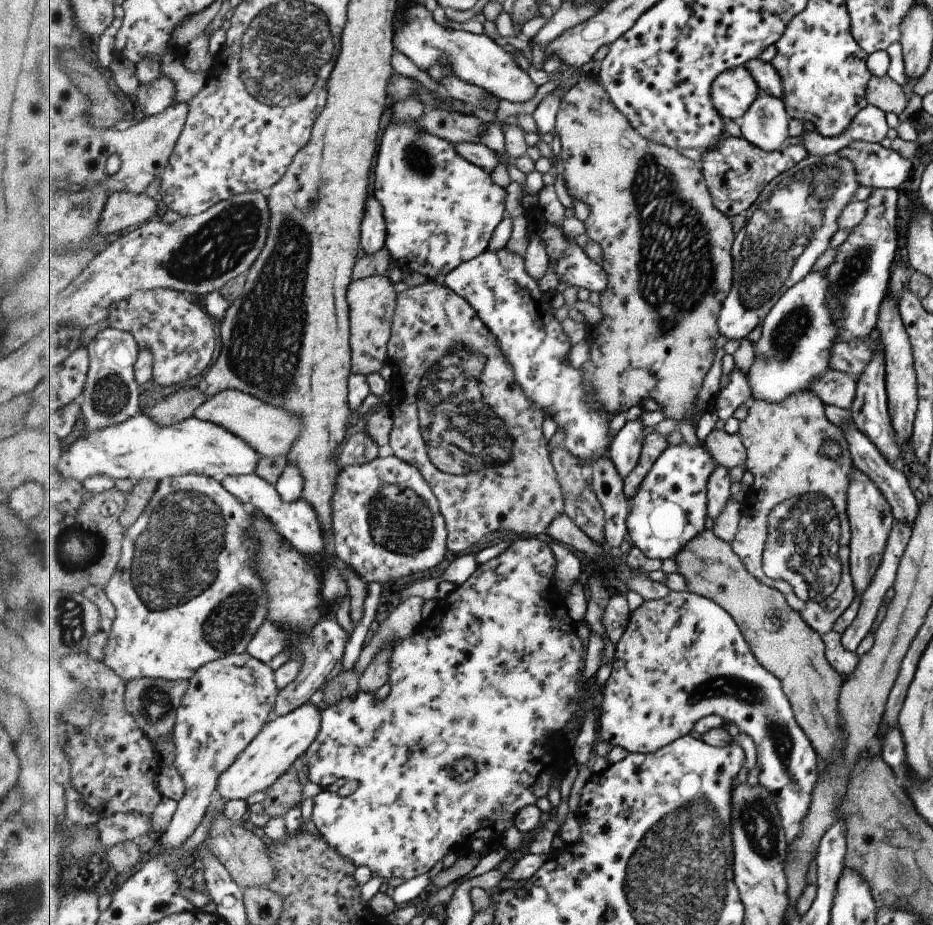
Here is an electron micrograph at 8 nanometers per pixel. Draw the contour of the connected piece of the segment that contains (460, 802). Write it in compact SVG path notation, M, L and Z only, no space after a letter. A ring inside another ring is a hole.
M541 536L523 538L513 542L499 557L481 564L474 576L463 585L457 586L448 595L438 599L434 616L426 620L418 631L406 640L396 644L392 655L391 683L393 691L384 700L377 701L375 692L358 691L358 694L344 698L333 707L327 707L323 712L323 729L314 745L308 750L306 768L311 782L326 788L340 778L360 782L360 788L351 796L323 793L314 804L312 819L316 822L320 834L336 847L345 857L351 858L357 866L368 866L372 876L382 878L404 878L406 881L432 872L432 868L444 860L452 850L462 846L472 846L476 838L484 838L496 846L503 846L506 830L515 826L518 813L527 806L535 805L542 796L550 794L550 786L556 786L556 778L560 778L570 767L565 765L566 756L572 755L572 746L564 739L568 734L568 722L579 714L584 721L582 710L582 686L585 687L589 698L594 698L594 682L587 680L580 684L580 674L584 666L586 646L578 636L578 621L572 618L565 597L561 593L559 584L555 580L559 569L559 559L550 544L550 539ZM464 756L474 756L478 765L476 778L467 783L454 780L452 766L456 760Z

